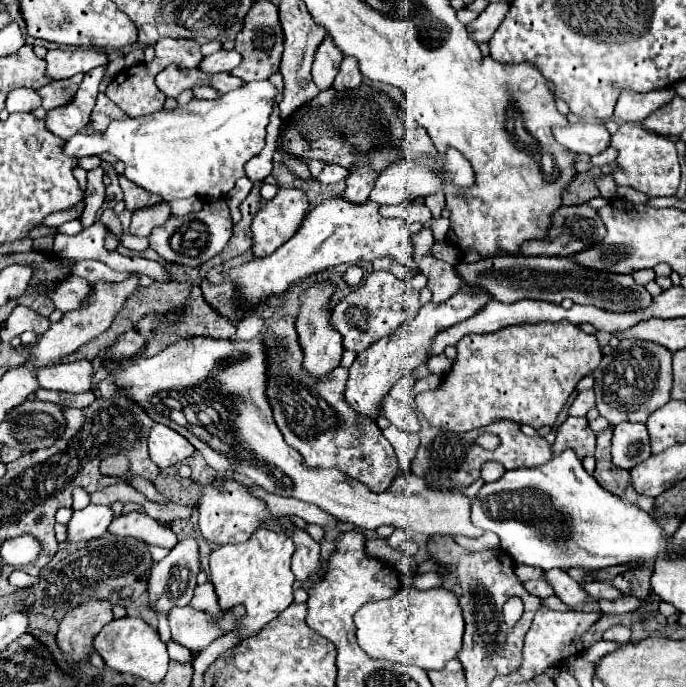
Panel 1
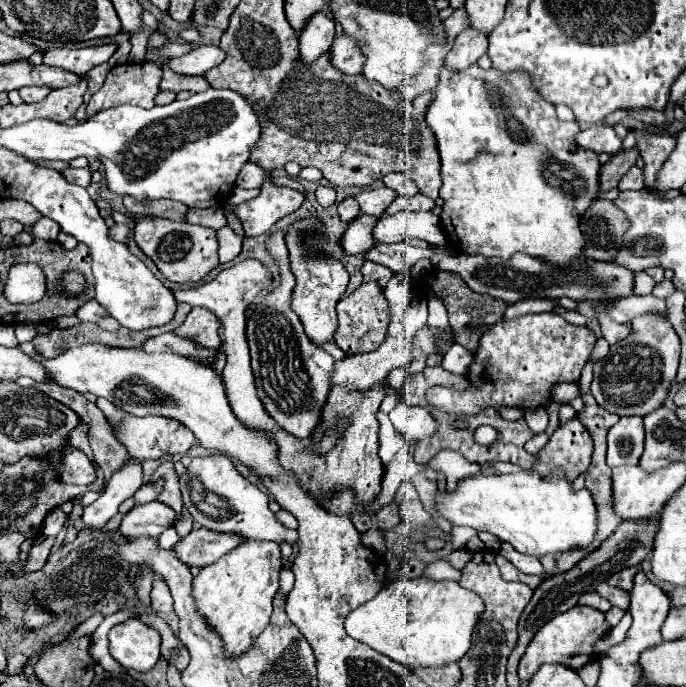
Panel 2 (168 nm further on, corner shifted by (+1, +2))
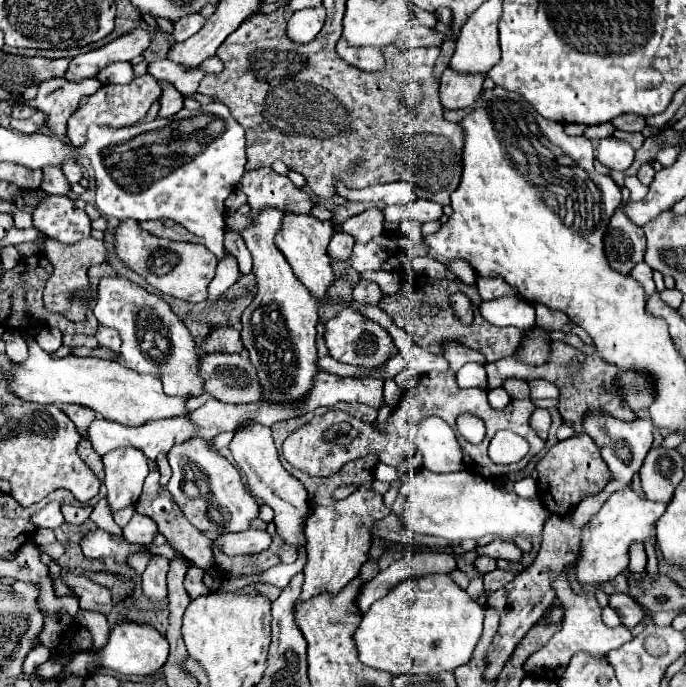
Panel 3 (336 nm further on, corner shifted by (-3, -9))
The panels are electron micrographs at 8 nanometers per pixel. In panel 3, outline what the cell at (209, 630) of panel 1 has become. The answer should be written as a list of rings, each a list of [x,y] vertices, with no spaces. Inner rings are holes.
[[[156,557],[148,563],[148,567],[142,575],[142,591],[156,605],[168,597],[168,585],[166,585],[168,563],[170,561],[166,557]]]

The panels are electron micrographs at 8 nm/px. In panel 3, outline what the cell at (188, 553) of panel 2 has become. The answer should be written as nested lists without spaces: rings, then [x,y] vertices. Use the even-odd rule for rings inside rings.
[[[248,529],[242,533],[228,533],[220,535],[218,539],[212,539],[212,547],[230,557],[256,555],[270,547],[270,535],[266,531],[256,531],[256,529]]]

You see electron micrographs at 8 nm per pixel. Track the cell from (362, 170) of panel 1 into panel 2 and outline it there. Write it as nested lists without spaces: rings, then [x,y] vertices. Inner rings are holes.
[[[346,198],[338,204],[338,216],[340,216],[342,222],[348,224],[348,222],[356,220],[356,216],[360,216],[360,206],[356,204],[354,198]]]

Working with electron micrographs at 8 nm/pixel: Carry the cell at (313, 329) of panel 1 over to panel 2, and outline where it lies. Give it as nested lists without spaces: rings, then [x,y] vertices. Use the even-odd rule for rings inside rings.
[[[308,216],[308,218],[294,222],[284,234],[288,252],[290,252],[290,268],[296,276],[296,288],[292,294],[292,310],[302,320],[308,338],[318,346],[334,340],[334,332],[338,326],[336,324],[336,302],[346,292],[346,286],[348,286],[348,272],[342,262],[338,262],[334,258],[310,256],[304,246],[304,240],[308,236],[320,234],[322,230],[324,230],[322,220],[318,216]]]

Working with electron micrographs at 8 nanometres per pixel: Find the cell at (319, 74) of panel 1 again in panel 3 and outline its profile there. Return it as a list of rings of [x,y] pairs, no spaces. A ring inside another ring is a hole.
[[[322,7],[312,9],[312,11],[296,11],[288,19],[288,37],[294,43],[306,45],[318,37],[318,33],[324,27],[326,11]]]

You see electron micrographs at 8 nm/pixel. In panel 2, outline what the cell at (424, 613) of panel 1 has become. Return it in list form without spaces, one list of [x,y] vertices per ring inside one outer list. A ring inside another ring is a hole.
[[[418,576],[386,584],[380,594],[346,616],[344,628],[354,640],[400,662],[408,670],[424,666],[438,668],[458,662],[468,652],[480,612],[484,612],[480,596],[458,582]]]

